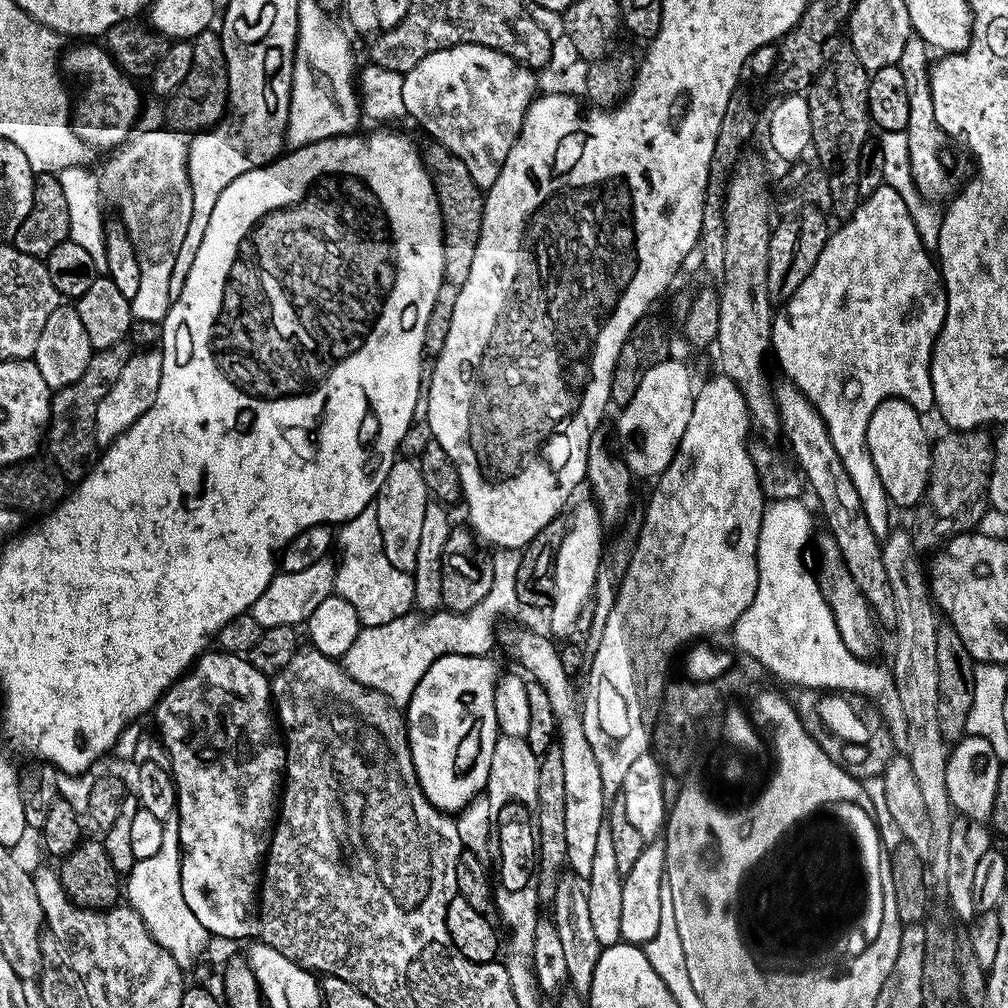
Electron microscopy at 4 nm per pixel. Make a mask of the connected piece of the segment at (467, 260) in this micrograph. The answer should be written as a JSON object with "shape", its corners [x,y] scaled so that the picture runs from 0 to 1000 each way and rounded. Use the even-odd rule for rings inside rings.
{"shape":[[[425,141],[425,144],[420,144],[419,154],[425,170],[429,172],[429,184],[433,187],[437,211],[440,217],[440,276],[443,281],[458,283],[462,276],[466,276],[470,248],[474,248],[481,191],[472,184],[470,177],[466,177],[466,169],[462,169],[458,157],[446,153],[442,145]]]}

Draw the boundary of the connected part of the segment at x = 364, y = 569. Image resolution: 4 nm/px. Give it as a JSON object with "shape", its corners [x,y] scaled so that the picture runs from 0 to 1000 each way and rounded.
{"shape":[[[365,500],[351,515],[341,518],[333,534],[338,548],[331,587],[351,601],[353,614],[360,622],[382,620],[391,613],[404,610],[412,600],[410,570],[395,565],[383,553],[374,510],[373,500]]]}

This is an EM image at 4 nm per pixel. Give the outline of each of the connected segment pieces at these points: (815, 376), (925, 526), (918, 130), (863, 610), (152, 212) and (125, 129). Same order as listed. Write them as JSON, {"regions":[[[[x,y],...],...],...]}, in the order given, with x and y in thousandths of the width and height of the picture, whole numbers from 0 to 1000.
{"regions":[[[[874,183],[871,188],[867,188],[867,192],[856,195],[855,201],[847,208],[845,215],[836,219],[832,225],[830,230],[828,227],[822,233],[812,260],[808,260],[808,268],[804,268],[804,272],[800,272],[796,284],[792,284],[792,288],[788,288],[785,296],[769,311],[766,319],[766,349],[768,350],[768,357],[774,360],[775,367],[782,372],[779,374],[785,381],[792,383],[792,387],[796,387],[796,391],[800,391],[803,399],[813,408],[813,414],[817,416],[821,424],[823,438],[827,438],[827,446],[831,446],[831,452],[835,454],[835,462],[839,462],[839,470],[843,470],[843,474],[851,486],[851,494],[855,494],[855,506],[859,506],[859,515],[863,518],[863,526],[867,526],[867,530],[875,534],[880,531],[883,522],[883,519],[881,520],[883,497],[875,482],[875,474],[871,474],[871,466],[867,466],[867,458],[863,454],[863,446],[859,439],[861,416],[865,414],[865,408],[869,406],[869,402],[874,397],[885,394],[893,395],[901,391],[897,390],[905,385],[905,373],[901,369],[913,369],[913,389],[917,392],[917,397],[922,403],[928,402],[929,396],[925,386],[925,345],[928,343],[931,331],[937,322],[940,297],[938,296],[937,279],[933,277],[930,259],[926,257],[923,250],[923,255],[921,255],[921,250],[917,247],[918,235],[911,232],[911,228],[907,224],[907,216],[899,204],[895,192],[891,192],[891,188],[887,188],[881,183]]],[[[944,427],[939,430],[941,433],[937,433],[925,440],[925,461],[919,489],[919,501],[921,500],[925,508],[910,507],[909,517],[903,520],[905,540],[909,543],[910,549],[924,549],[944,533],[967,525],[971,521],[968,519],[971,518],[976,504],[978,505],[980,469],[984,467],[986,447],[985,434],[980,434],[978,430],[976,427]]],[[[906,34],[899,42],[892,62],[897,80],[899,80],[901,100],[903,100],[903,121],[900,130],[903,141],[903,169],[910,187],[920,188],[922,191],[925,189],[926,195],[937,193],[939,195],[945,189],[944,175],[940,172],[939,165],[933,160],[932,155],[932,151],[936,149],[937,142],[938,142],[938,136],[937,130],[931,125],[931,117],[927,117],[927,97],[925,96],[921,55],[923,55],[921,45],[917,43],[915,37]]],[[[823,530],[816,531],[811,531],[808,536],[808,544],[810,540],[810,563],[808,560],[808,567],[813,576],[817,595],[827,609],[831,629],[835,629],[835,635],[839,637],[839,641],[848,651],[864,652],[864,647],[869,643],[869,623],[871,624],[867,608],[861,594],[855,589],[855,585],[851,585],[851,577],[847,577],[847,573],[843,573],[843,565],[839,565],[835,546],[831,546],[831,538]]],[[[166,125],[154,127],[149,131],[136,130],[103,163],[103,172],[98,172],[99,189],[102,197],[115,205],[119,213],[118,221],[125,231],[135,258],[139,262],[137,292],[127,299],[132,318],[160,320],[171,307],[169,296],[169,272],[173,268],[173,253],[164,254],[163,266],[155,258],[150,258],[142,250],[143,241],[155,242],[164,230],[171,239],[172,251],[181,244],[183,229],[188,225],[188,207],[192,196],[188,193],[187,176],[187,139],[184,132],[173,131]]],[[[79,42],[76,48],[71,48],[63,53],[62,71],[68,80],[76,79],[83,86],[83,96],[79,99],[79,104],[70,108],[71,126],[75,129],[75,136],[88,148],[107,147],[106,149],[115,149],[120,146],[132,134],[133,128],[137,123],[137,116],[141,111],[141,98],[139,91],[134,87],[132,76],[128,75],[102,47],[99,48],[95,42]]]]}

